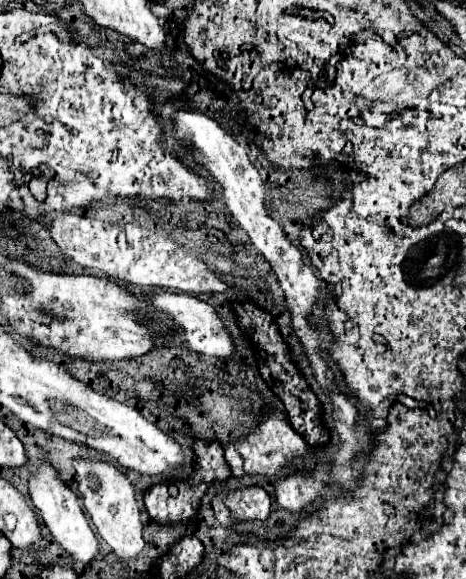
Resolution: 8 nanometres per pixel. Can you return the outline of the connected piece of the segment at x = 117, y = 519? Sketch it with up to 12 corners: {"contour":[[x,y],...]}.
{"contour":[[74,461],[74,487],[98,535],[136,559],[140,509],[128,475],[108,461]]}

